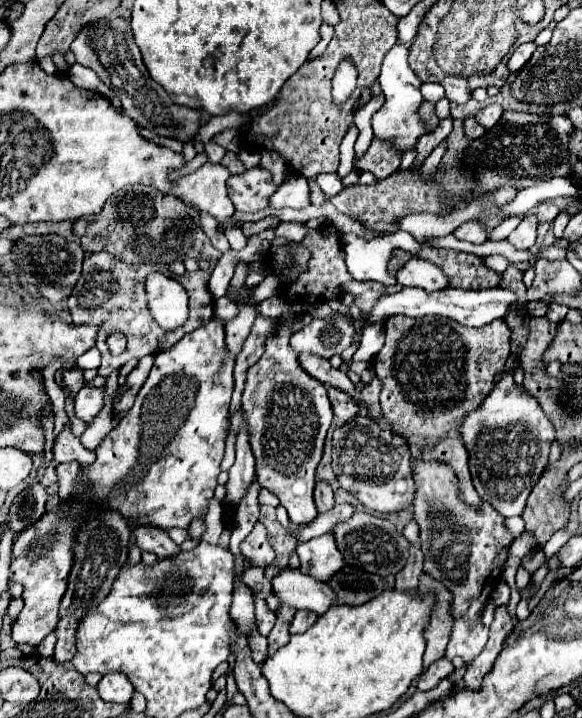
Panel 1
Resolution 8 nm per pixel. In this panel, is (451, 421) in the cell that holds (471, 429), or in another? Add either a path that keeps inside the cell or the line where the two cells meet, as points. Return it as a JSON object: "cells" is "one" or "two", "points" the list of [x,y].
{"cells":"two","points":[[470,469],[469,454],[461,437],[461,427],[466,416],[477,410],[490,395]]}

